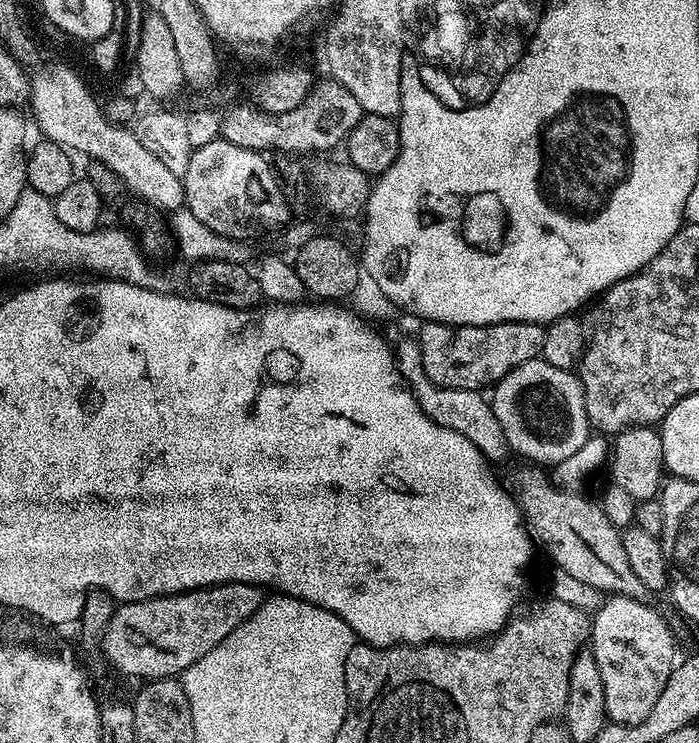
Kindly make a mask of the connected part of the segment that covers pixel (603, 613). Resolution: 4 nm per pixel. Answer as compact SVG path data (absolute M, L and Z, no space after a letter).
M609 595L591 613L590 651L602 674L602 690L606 690L606 712L614 724L637 724L650 714L654 702L673 668L678 663L676 636L664 616L644 600L629 596Z

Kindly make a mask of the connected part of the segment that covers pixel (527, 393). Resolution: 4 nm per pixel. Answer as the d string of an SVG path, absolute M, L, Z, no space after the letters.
M542 358L522 362L522 366L497 380L490 392L490 403L509 449L540 466L555 466L570 458L590 435L579 375L550 366Z

